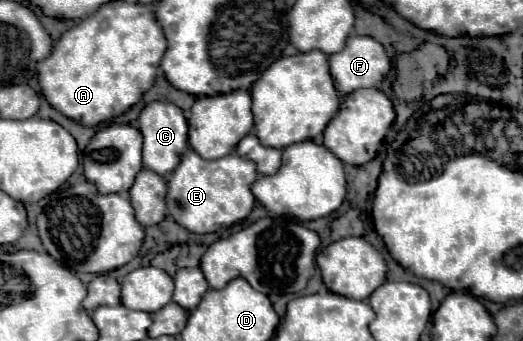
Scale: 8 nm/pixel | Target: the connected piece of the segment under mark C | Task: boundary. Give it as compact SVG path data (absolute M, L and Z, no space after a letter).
M160 100L150 102L140 112L138 128L144 136L144 152L142 152L144 166L154 170L160 176L170 174L178 166L180 156L188 146L188 122L186 122L182 110L172 102L160 102Z

